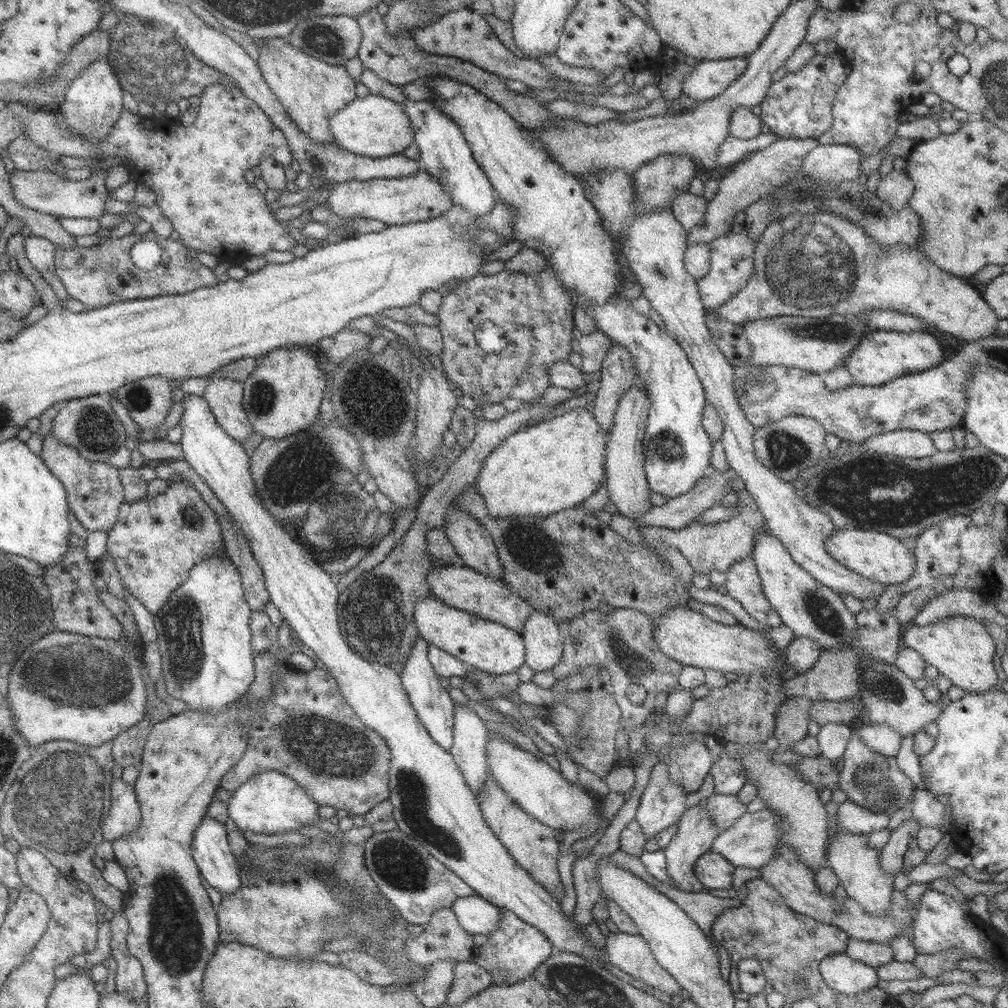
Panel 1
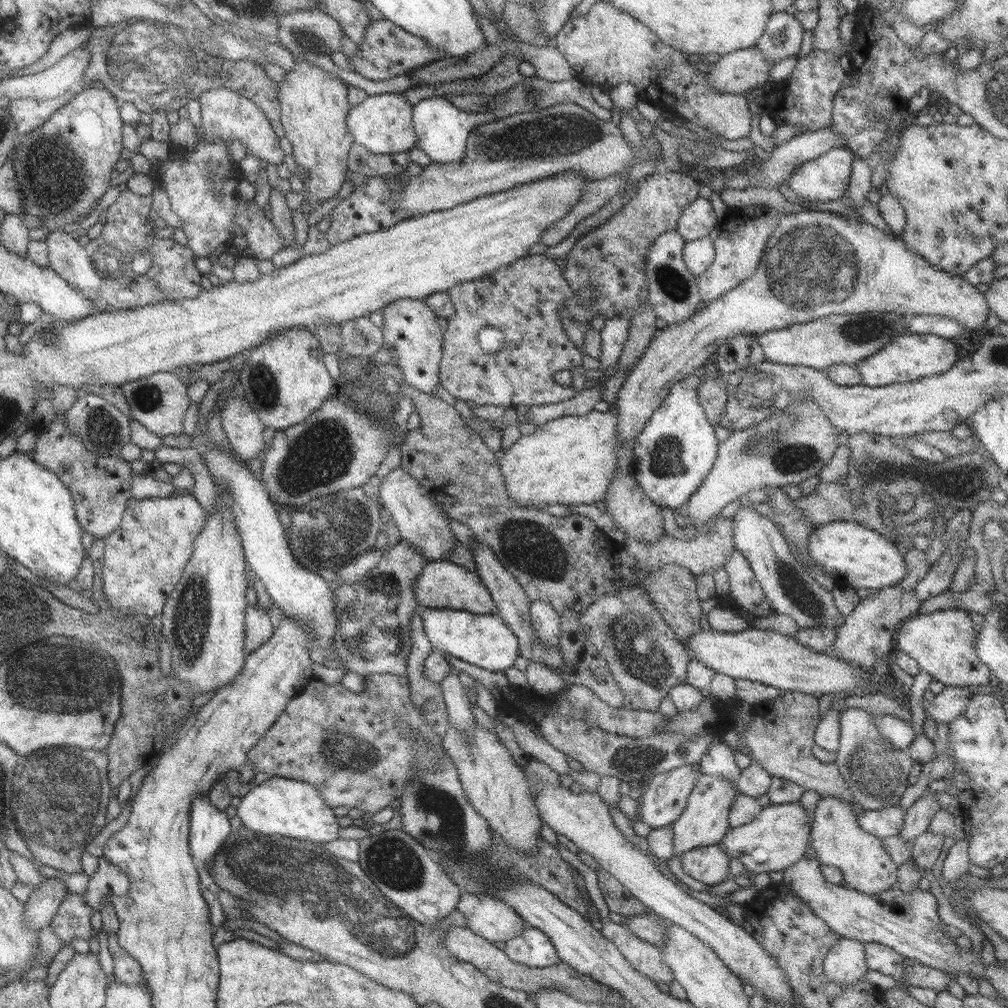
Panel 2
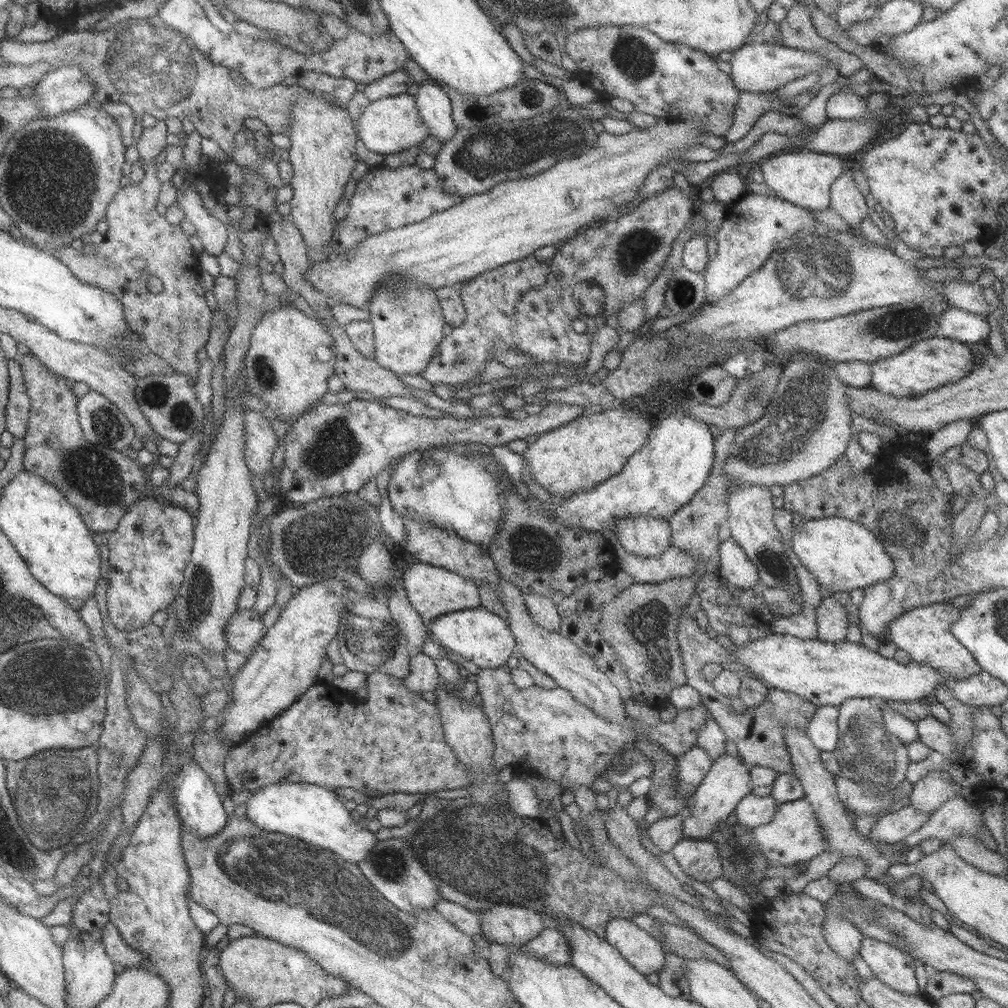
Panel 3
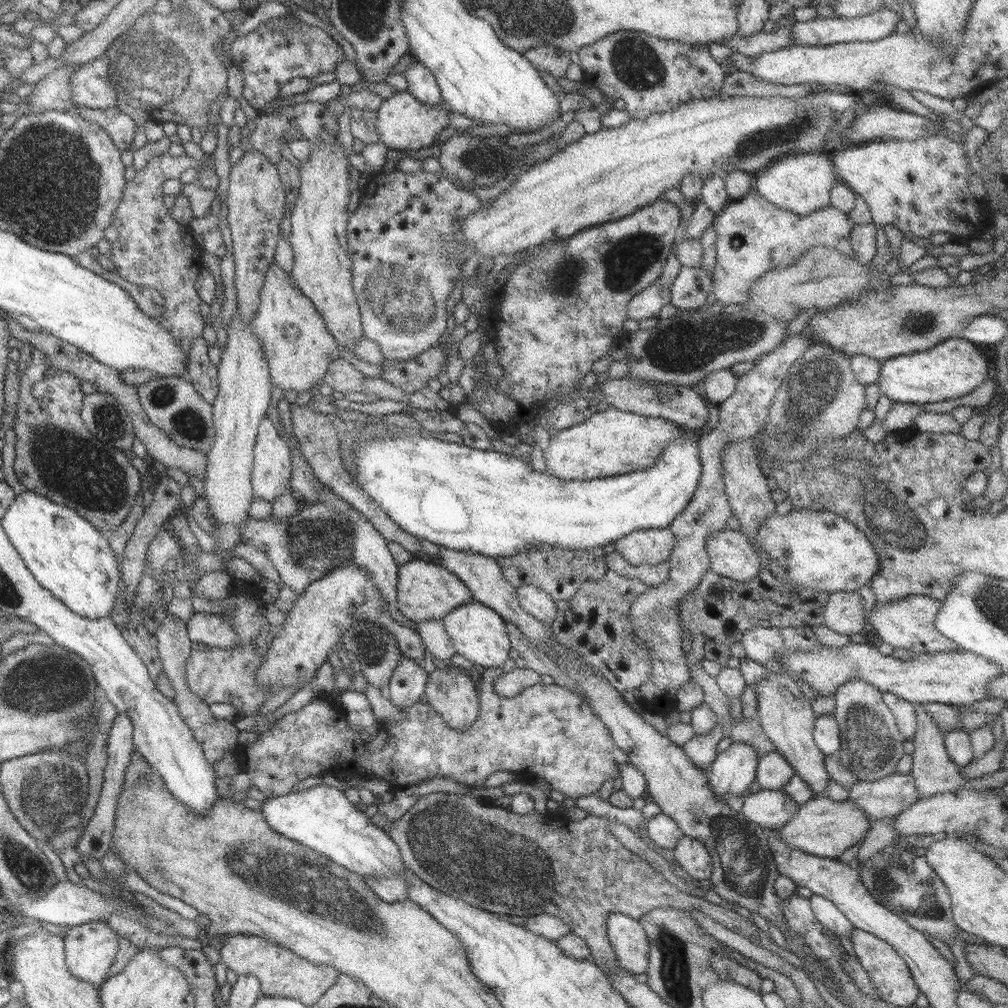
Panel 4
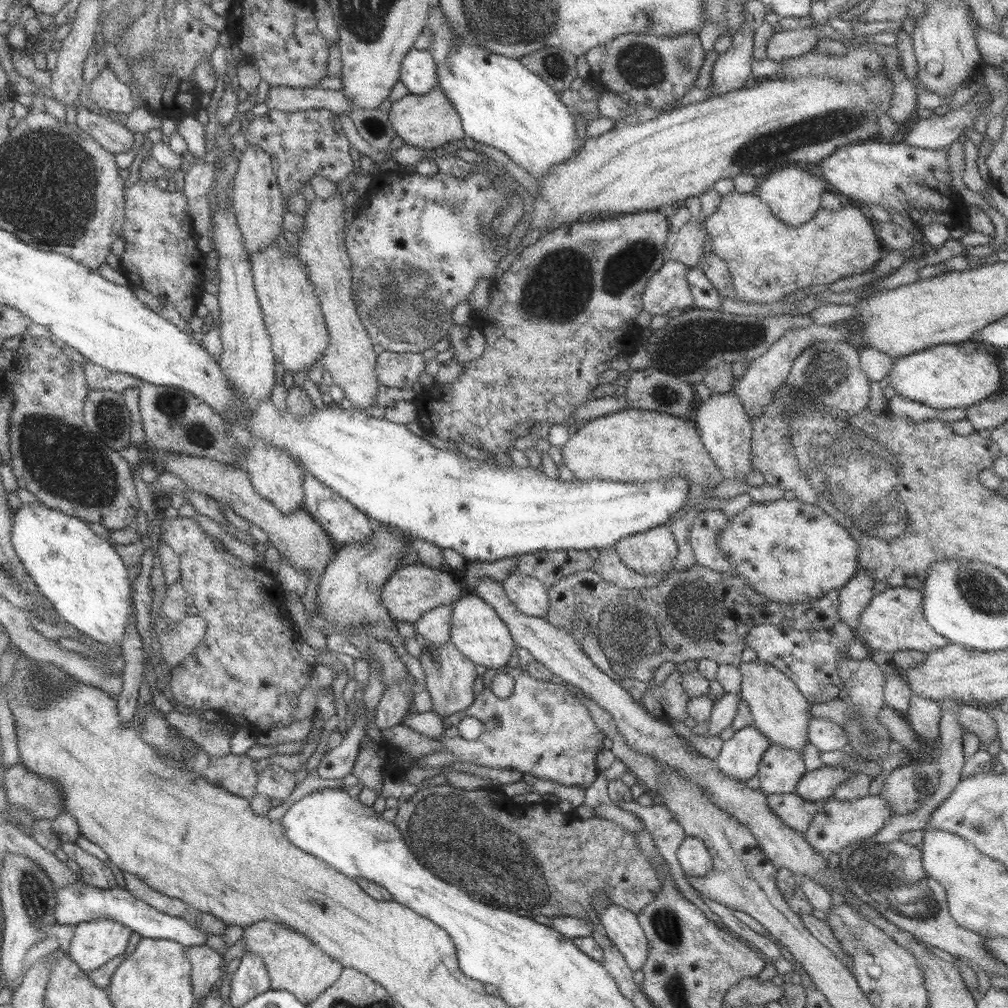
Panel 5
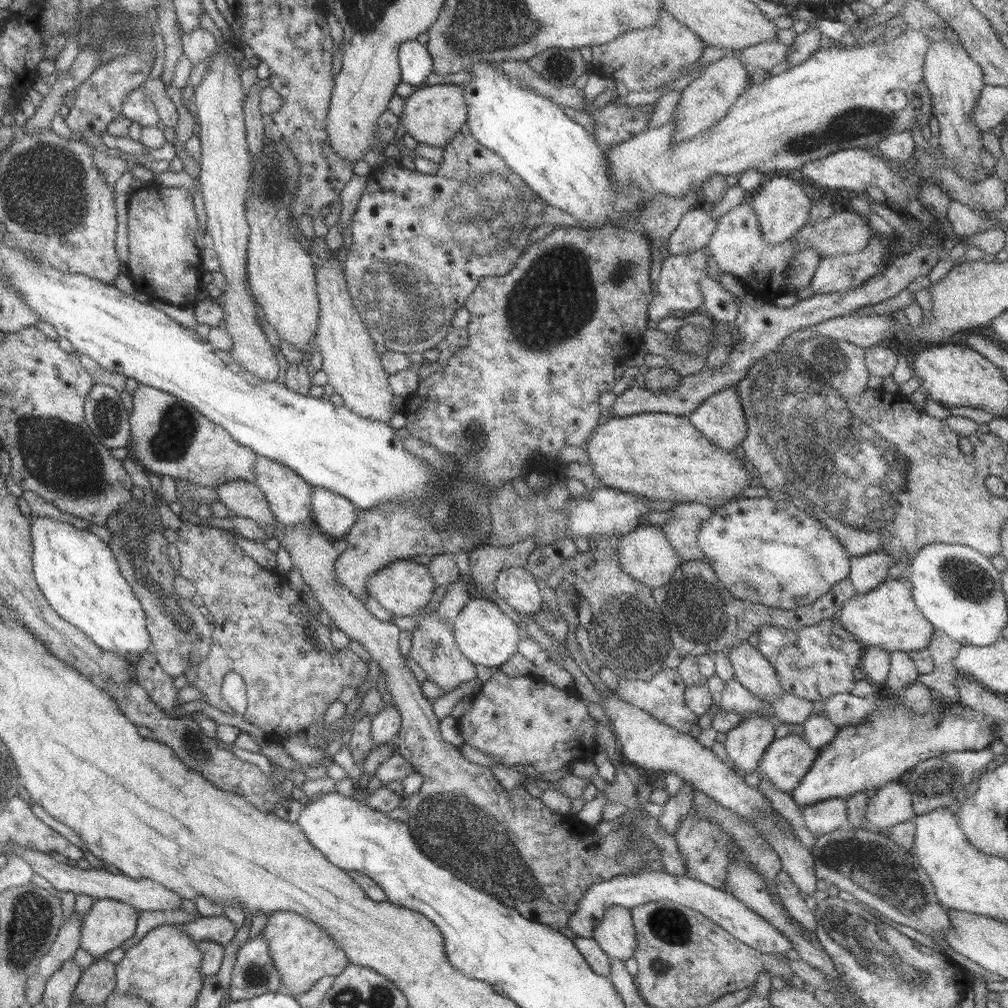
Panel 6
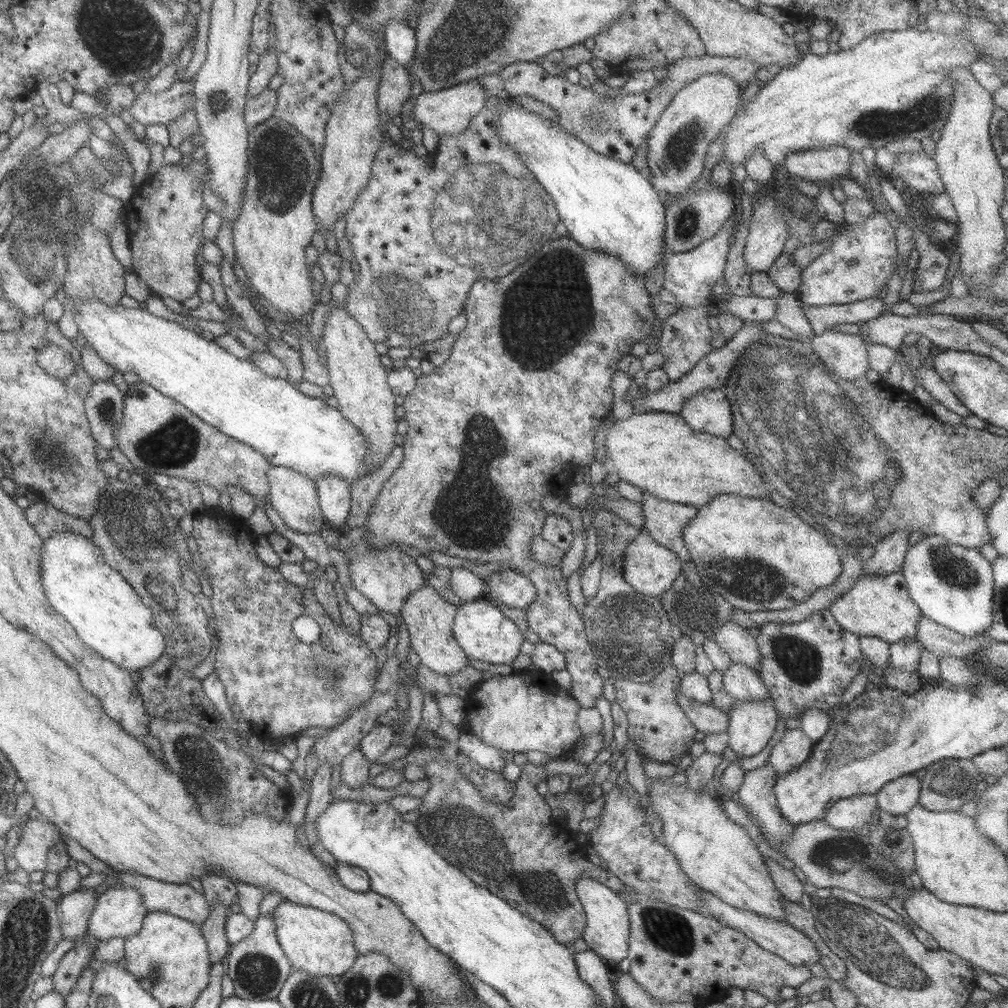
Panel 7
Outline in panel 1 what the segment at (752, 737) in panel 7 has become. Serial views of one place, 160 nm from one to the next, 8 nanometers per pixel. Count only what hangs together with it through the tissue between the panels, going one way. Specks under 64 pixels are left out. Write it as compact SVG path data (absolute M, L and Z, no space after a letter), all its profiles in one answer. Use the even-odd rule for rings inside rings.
M702 801L695 806L688 807L683 812L677 825L677 833L663 850L667 858L669 875L678 889L686 892L708 892L709 889L696 878L694 865L699 856L711 850L714 839L719 835L720 830Z

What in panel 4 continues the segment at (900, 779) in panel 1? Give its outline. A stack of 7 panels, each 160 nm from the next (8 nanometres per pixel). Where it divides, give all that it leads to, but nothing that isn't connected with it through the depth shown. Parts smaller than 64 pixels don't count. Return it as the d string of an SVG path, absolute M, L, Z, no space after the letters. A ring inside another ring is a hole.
M846 680L844 684L838 686L834 692L833 698L836 700L834 719L838 722L841 736L841 749L839 750L839 759L849 765L849 769L856 774L858 780L874 781L892 776L896 773L898 761L905 755L904 745L907 738L899 732L894 716L891 714L888 706L884 704L882 692L878 688L870 686L864 680Z

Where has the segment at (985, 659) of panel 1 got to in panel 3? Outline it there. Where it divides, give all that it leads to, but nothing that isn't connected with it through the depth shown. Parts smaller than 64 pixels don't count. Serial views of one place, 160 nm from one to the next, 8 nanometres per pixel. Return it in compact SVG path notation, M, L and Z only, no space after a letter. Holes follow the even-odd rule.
M938 602L917 606L908 612L903 612L898 618L891 620L888 625L888 641L895 644L904 652L910 654L912 661L928 664L938 670L944 680L957 681L980 674L982 668L976 663L974 656L950 632L950 627L958 620L959 609L951 602Z

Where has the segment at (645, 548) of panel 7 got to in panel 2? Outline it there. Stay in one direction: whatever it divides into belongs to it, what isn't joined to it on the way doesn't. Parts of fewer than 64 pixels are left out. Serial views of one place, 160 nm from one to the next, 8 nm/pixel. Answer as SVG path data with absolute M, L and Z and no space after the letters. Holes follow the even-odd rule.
M802 210L798 214L784 214L778 227L774 229L774 233L770 235L768 243L766 243L766 249L762 253L762 258L756 272L750 276L750 278L741 282L738 286L732 288L724 294L724 296L718 298L718 300L712 300L703 307L701 307L696 314L692 314L690 318L681 320L679 323L668 325L665 330L657 329L654 338L650 341L650 344L646 347L644 354L632 368L629 376L624 381L622 388L617 394L616 408L618 408L617 417L619 418L618 423L618 447L616 447L616 454L619 454L619 461L617 471L615 472L615 478L612 479L610 486L608 487L605 496L605 506L607 507L607 514L613 518L616 528L623 530L627 538L635 538L636 540L645 540L646 542L658 542L661 536L665 534L665 522L664 515L662 514L662 508L655 502L652 502L645 494L643 490L635 482L633 468L635 466L634 444L636 444L637 436L642 432L642 429L646 426L646 423L650 420L650 417L654 414L657 408L664 402L666 395L670 392L671 386L679 380L684 380L687 376L692 376L696 372L699 372L700 366L704 366L709 360L711 360L720 346L726 344L729 340L732 340L735 336L760 336L766 331L780 330L782 328L790 328L792 324L808 324L812 320L820 320L823 317L829 315L852 315L862 314L864 312L877 312L877 313L897 313L904 316L914 315L936 315L936 316L948 316L948 318L956 319L960 324L963 324L969 330L980 330L984 327L985 321L990 314L990 308L985 300L985 296L973 286L969 281L966 281L962 276L952 275L949 272L940 270L932 266L927 260L924 260L917 252L912 252L900 236L888 235L882 230L871 226L870 224L858 221L855 217L846 216L845 214L835 214L833 212L807 212Z

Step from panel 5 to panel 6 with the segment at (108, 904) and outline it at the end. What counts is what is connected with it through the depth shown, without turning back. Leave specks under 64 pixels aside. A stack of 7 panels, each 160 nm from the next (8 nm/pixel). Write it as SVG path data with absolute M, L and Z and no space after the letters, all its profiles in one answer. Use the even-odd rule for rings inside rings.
M198 916L192 921L178 926L182 932L188 933L196 942L213 940L227 946L235 937L236 926L227 916Z

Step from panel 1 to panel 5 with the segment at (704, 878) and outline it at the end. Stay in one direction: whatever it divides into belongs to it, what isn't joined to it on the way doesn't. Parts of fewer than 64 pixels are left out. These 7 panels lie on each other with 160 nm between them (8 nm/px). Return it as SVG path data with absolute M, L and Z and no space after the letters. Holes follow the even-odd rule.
M687 836L677 850L677 857L685 874L705 877L714 869L714 861L707 846L695 836Z

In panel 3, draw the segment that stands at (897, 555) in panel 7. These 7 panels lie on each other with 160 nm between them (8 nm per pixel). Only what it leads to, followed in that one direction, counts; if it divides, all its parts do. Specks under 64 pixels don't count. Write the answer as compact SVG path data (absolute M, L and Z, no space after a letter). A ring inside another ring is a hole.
M830 595L817 606L817 638L820 642L838 643L846 640L849 619L846 607L838 597Z

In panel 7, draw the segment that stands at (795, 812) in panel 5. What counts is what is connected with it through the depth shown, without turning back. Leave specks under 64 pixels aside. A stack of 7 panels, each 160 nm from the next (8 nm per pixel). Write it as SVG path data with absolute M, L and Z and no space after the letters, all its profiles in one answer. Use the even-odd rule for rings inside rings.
M876 795L852 796L834 803L822 820L840 830L857 830L873 821L872 814L876 808Z

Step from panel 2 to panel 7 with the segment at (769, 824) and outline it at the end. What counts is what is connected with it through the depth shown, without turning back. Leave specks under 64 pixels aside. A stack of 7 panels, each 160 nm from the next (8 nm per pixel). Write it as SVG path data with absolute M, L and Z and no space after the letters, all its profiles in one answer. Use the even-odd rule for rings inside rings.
M920 773L900 776L886 784L876 798L878 808L896 816L905 816L920 799Z

